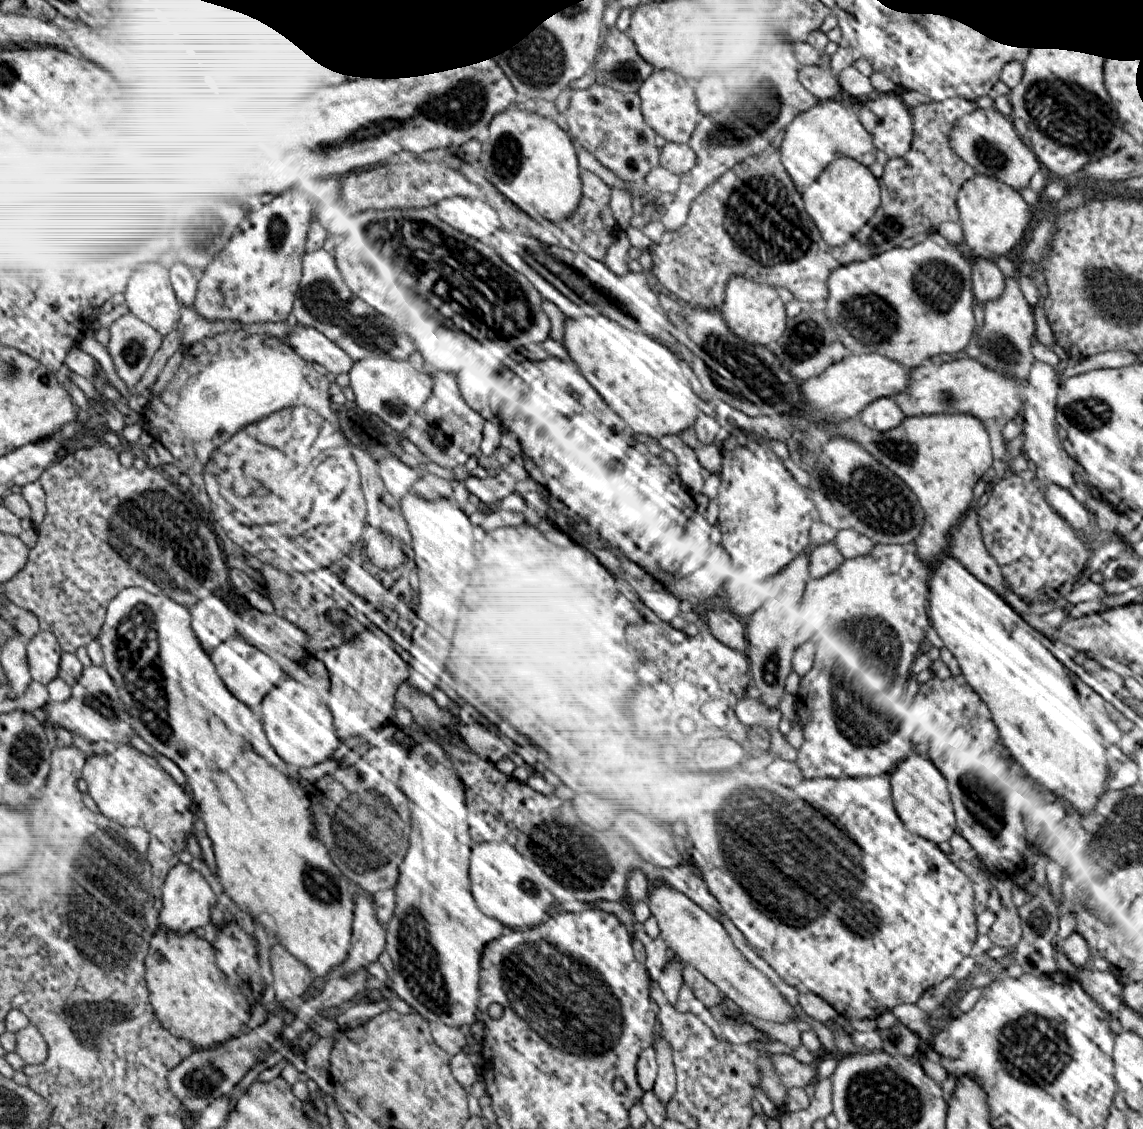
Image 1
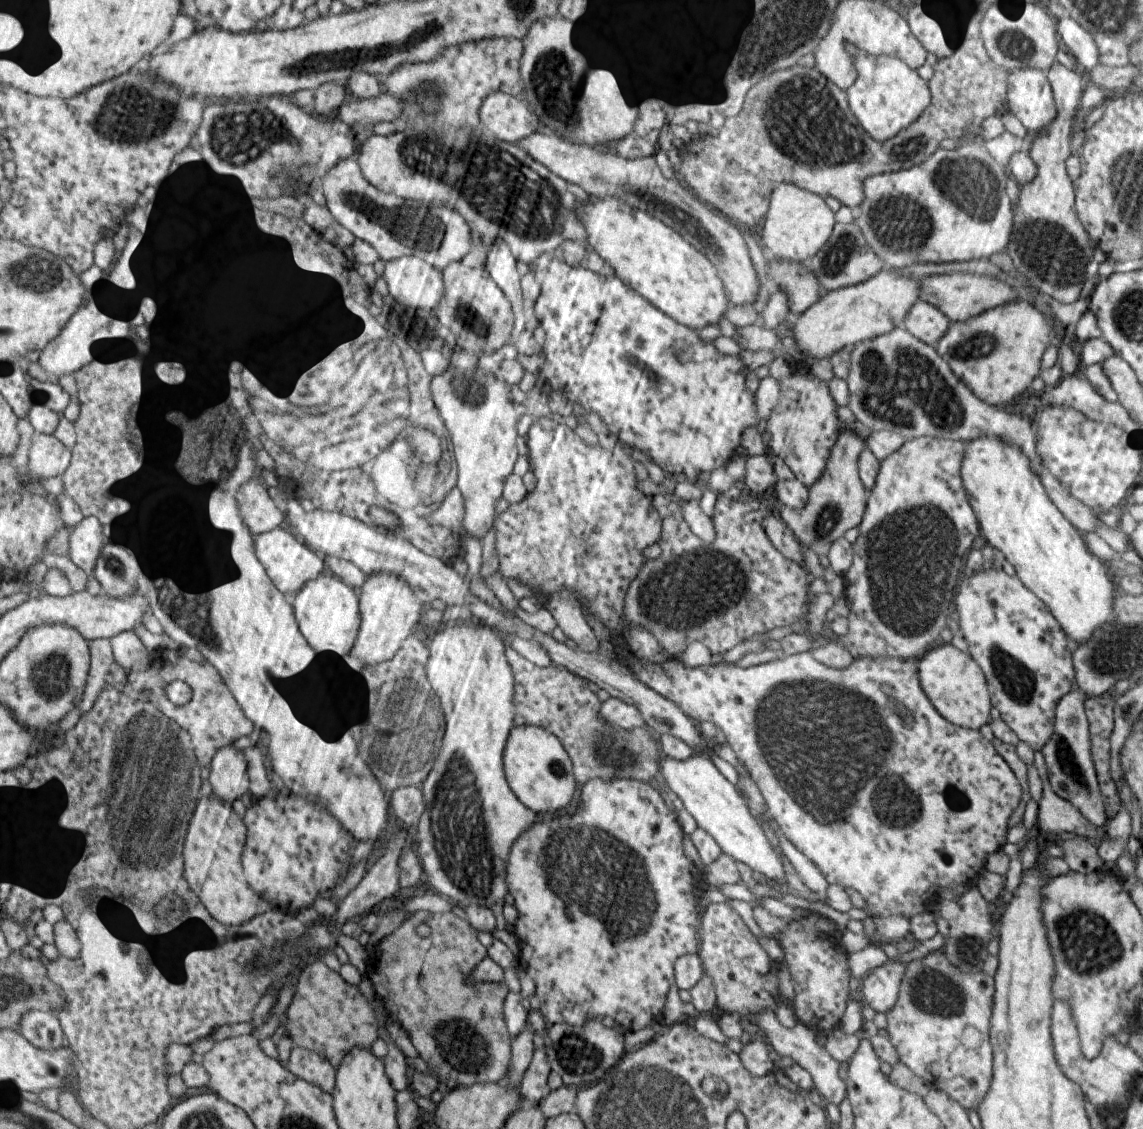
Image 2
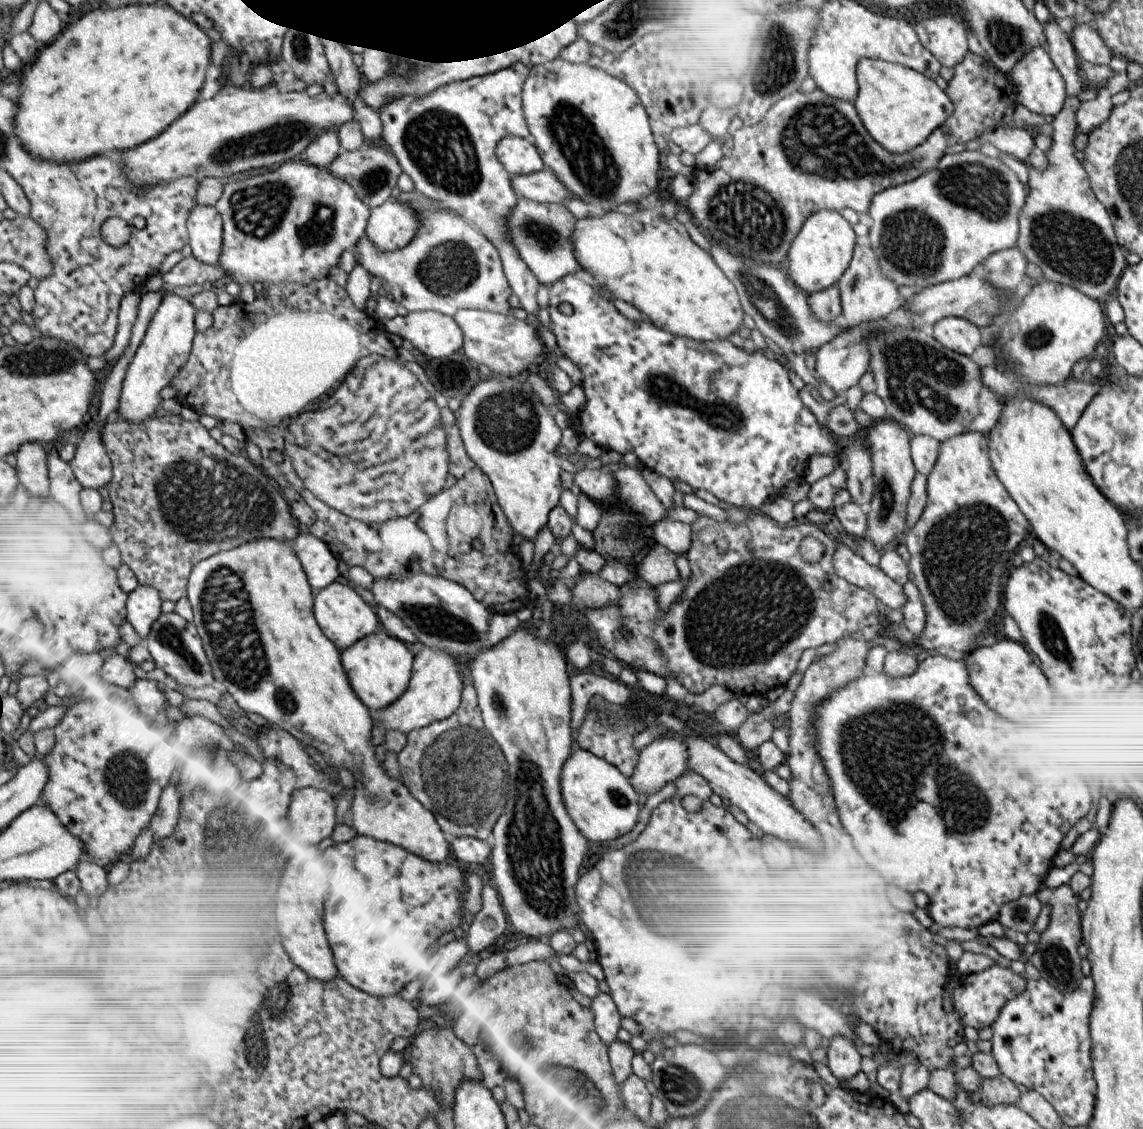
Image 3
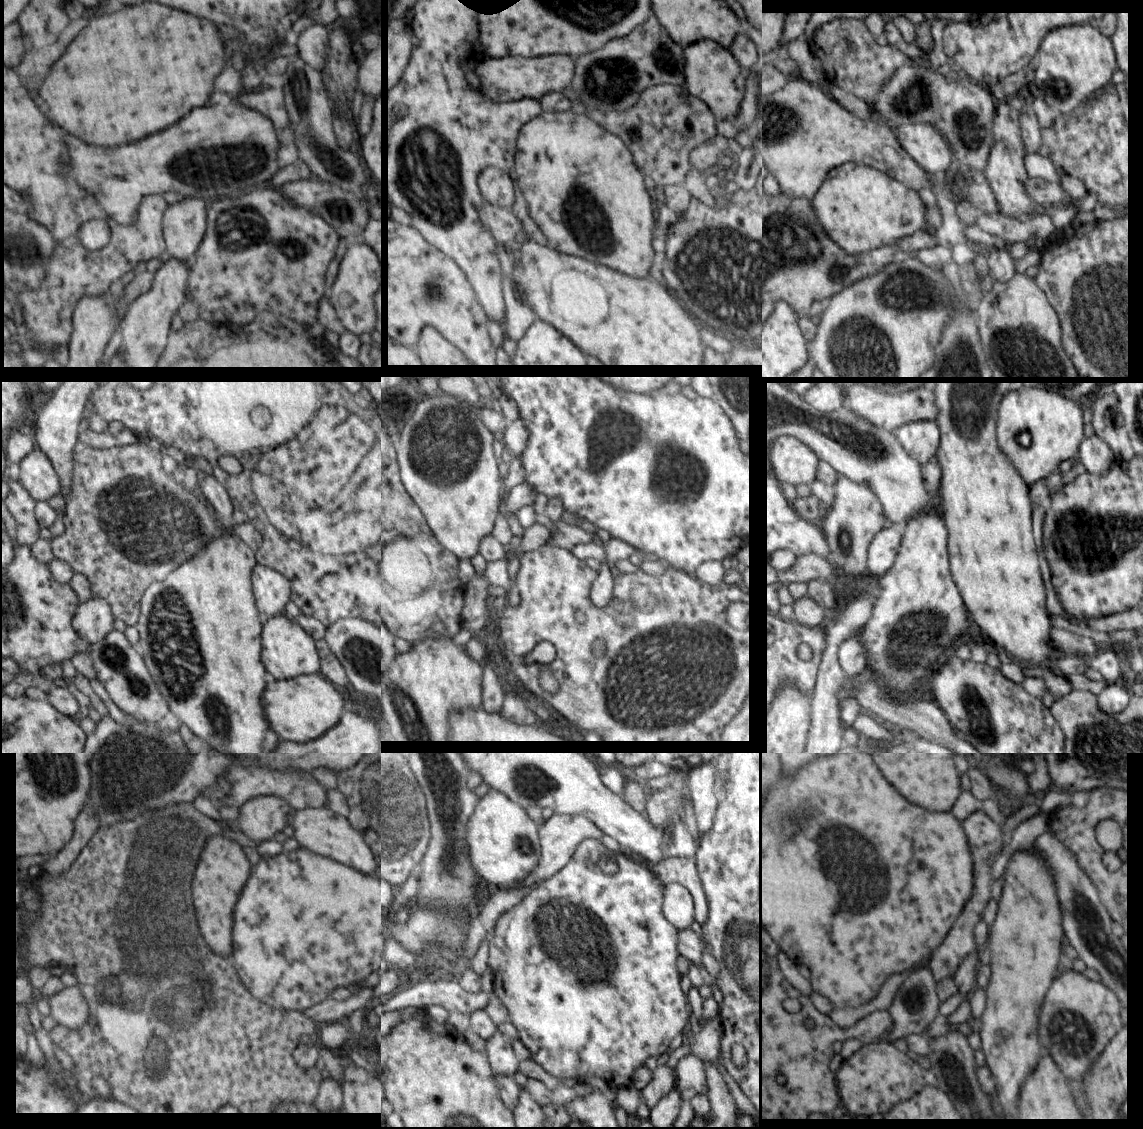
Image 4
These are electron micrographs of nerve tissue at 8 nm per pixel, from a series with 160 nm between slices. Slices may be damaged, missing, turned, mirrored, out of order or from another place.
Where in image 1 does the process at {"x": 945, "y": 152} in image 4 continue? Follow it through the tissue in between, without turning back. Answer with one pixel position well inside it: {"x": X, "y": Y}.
{"x": 887, "y": 121}

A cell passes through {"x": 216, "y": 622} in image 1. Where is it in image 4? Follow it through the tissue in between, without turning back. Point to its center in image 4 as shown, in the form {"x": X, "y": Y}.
{"x": 273, "y": 591}

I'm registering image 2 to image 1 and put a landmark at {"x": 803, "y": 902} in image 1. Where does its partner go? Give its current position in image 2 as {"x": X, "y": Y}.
{"x": 841, "y": 792}

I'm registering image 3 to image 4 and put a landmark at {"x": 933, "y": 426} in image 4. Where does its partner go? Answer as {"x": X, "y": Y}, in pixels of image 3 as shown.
{"x": 968, "y": 328}

